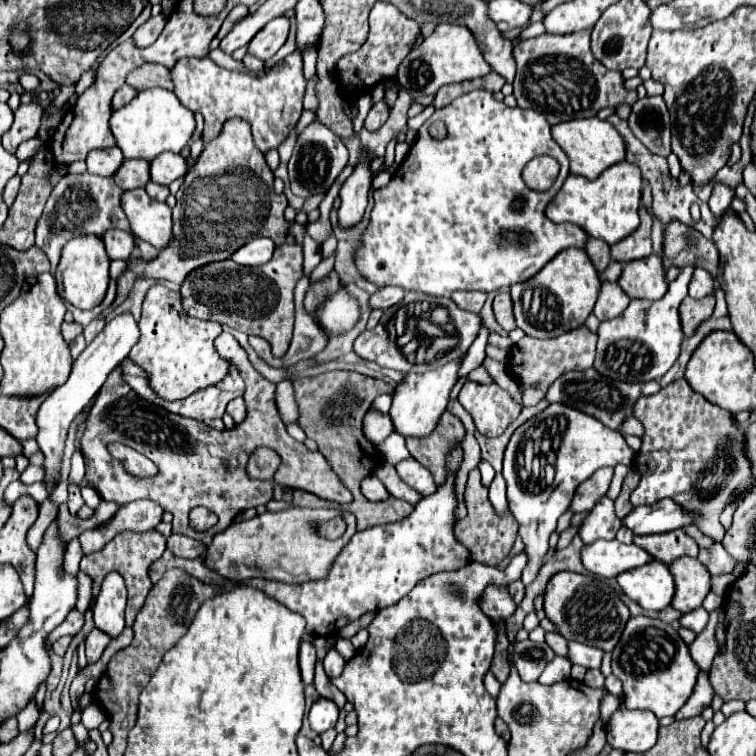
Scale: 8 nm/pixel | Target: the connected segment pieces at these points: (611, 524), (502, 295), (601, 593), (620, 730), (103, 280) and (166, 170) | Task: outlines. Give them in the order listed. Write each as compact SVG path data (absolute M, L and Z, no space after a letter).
M605 496L601 498L601 502L597 502L597 506L593 506L593 510L581 522L577 534L583 540L583 544L591 544L599 538L613 540L619 528L621 528L621 520L615 516L613 500Z
M499 292L493 300L493 314L495 320L499 322L499 326L505 332L511 332L515 328L515 318L513 318L513 304L511 304L511 296L509 292Z
M557 572L549 578L545 588L545 614L565 640L589 644L603 652L615 648L629 620L629 608L607 582L577 572Z
M619 708L605 724L607 744L623 752L647 752L657 742L659 722L653 712Z
M83 234L83 236L69 240L61 250L61 260L59 260L55 276L57 276L59 294L69 304L81 310L91 310L99 306L105 298L107 284L109 284L109 256L105 252L101 238L95 234Z
M163 152L157 158L153 158L153 162L149 162L149 174L155 184L167 186L173 180L177 180L179 176L183 176L185 170L187 170L185 158L181 158L179 154L173 152Z

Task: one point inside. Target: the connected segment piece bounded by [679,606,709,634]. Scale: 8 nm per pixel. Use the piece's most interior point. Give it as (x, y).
(697, 620)

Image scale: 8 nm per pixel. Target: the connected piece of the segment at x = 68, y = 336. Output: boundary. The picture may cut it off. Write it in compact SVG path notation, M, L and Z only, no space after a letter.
M63 322L63 338L67 342L71 342L75 336L79 336L83 332L83 326L77 322Z

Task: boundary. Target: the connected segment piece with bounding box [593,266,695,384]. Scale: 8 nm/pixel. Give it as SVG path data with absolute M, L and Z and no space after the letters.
M695 266L681 268L681 274L671 282L665 298L655 302L631 300L625 312L617 318L603 320L597 328L597 358L595 368L601 376L619 382L649 382L661 378L679 358L679 346L683 340L683 330L679 322L679 304L687 296L687 286L691 282Z

